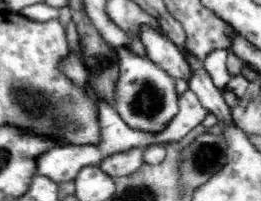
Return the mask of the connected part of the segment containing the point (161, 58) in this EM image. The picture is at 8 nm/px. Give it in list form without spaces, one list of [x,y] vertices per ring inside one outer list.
[[[142,28],[142,42],[148,50],[148,58],[154,64],[158,64],[164,72],[168,72],[172,78],[188,80],[192,76],[188,58],[164,34],[160,34],[152,28]]]

